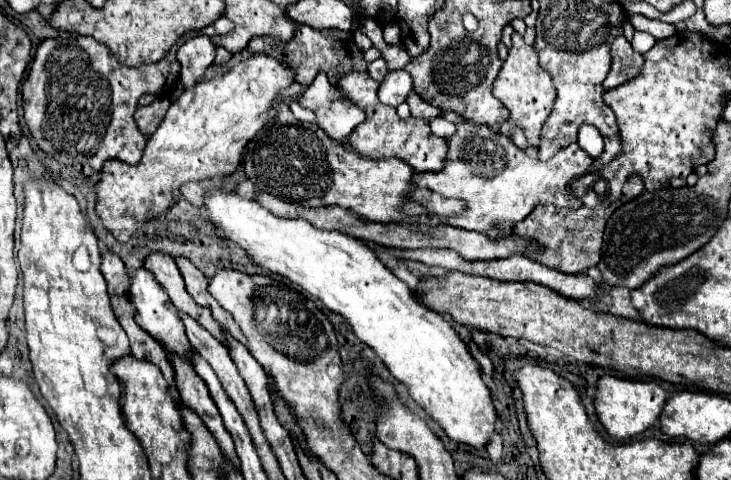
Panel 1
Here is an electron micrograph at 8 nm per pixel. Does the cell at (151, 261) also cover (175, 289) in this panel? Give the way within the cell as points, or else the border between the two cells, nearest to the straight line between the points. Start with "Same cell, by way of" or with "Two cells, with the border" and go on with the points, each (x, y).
Same cell, by way of (164, 277)

